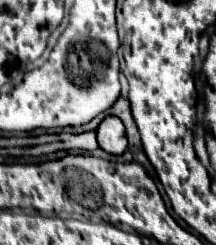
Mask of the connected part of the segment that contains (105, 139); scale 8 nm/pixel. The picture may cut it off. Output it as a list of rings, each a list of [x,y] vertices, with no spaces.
[[[115,115],[105,117],[97,129],[97,141],[99,141],[99,147],[105,149],[107,153],[121,155],[127,149],[127,137],[125,137],[123,121]]]

